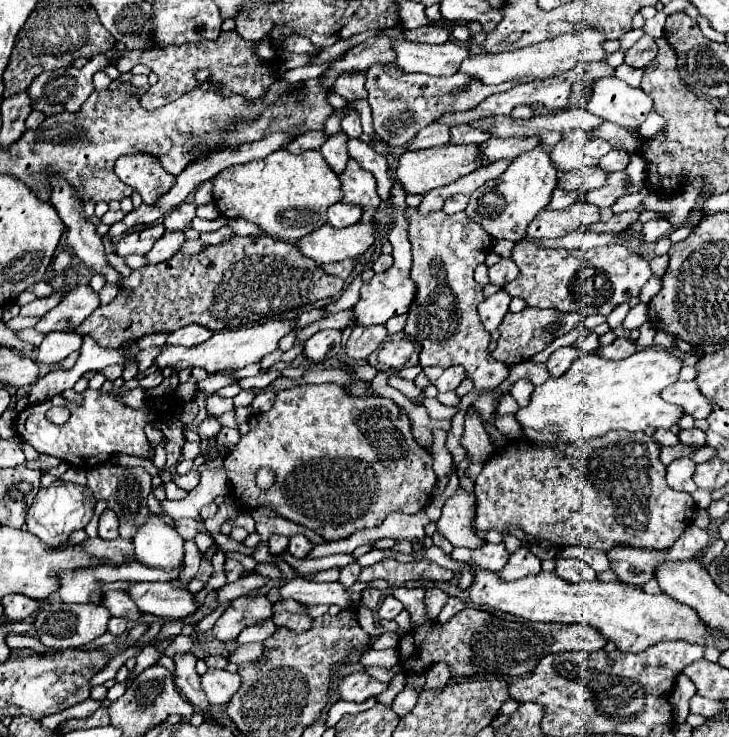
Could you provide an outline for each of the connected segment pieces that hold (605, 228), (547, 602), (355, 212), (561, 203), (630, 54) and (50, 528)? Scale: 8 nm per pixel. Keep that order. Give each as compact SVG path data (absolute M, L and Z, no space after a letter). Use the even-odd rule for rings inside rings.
M642 207L634 209L634 211L626 211L626 213L618 213L618 215L612 215L612 219L608 223L594 223L590 225L588 231L594 231L594 233L620 233L622 229L626 229L630 223L638 221L638 213L642 211Z
M474 567L474 583L470 585L470 601L476 607L498 609L528 621L543 623L586 623L594 627L606 641L616 643L618 651L642 651L658 641L684 639L690 643L710 643L708 629L688 605L666 595L648 595L636 585L626 583L568 583L556 573L540 571L520 581L502 581L498 573Z
M334 203L328 207L328 223L334 229L342 229L348 225L354 225L360 221L362 209L354 207L354 205L346 205L346 203Z
M554 189L554 193L552 193L552 199L550 199L550 203L546 205L546 209L564 209L564 207L568 207L568 205L572 205L578 197L580 197L582 193L574 193L574 191L562 191L562 189Z
M644 35L642 39L638 39L628 51L626 51L626 57L624 57L624 63L634 67L634 69L644 69L652 63L652 59L656 57L658 53L658 47L654 43L652 37Z
M56 481L50 487L38 491L26 515L26 527L32 535L40 537L42 543L54 547L58 543L64 543L72 531L84 529L94 515L94 507L96 507L96 497L90 493L88 487L68 481Z

